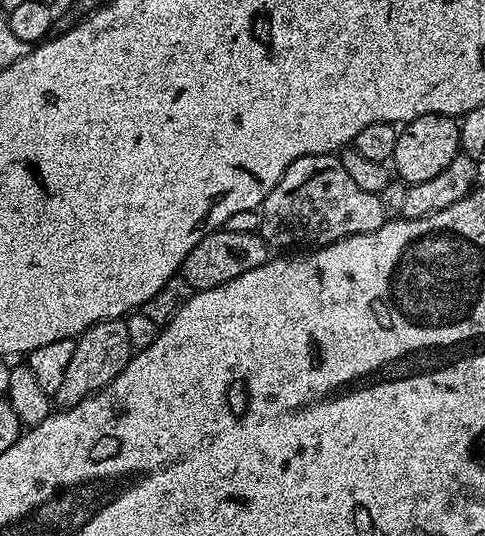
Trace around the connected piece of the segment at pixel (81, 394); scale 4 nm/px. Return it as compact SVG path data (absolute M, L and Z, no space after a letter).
M125 319L96 322L74 340L72 359L68 362L68 371L60 381L60 390L56 390L52 398L53 403L62 408L70 408L88 398L93 392L100 391L112 382L112 378L122 373L124 366L128 366L131 355L132 349L128 342L128 326Z

